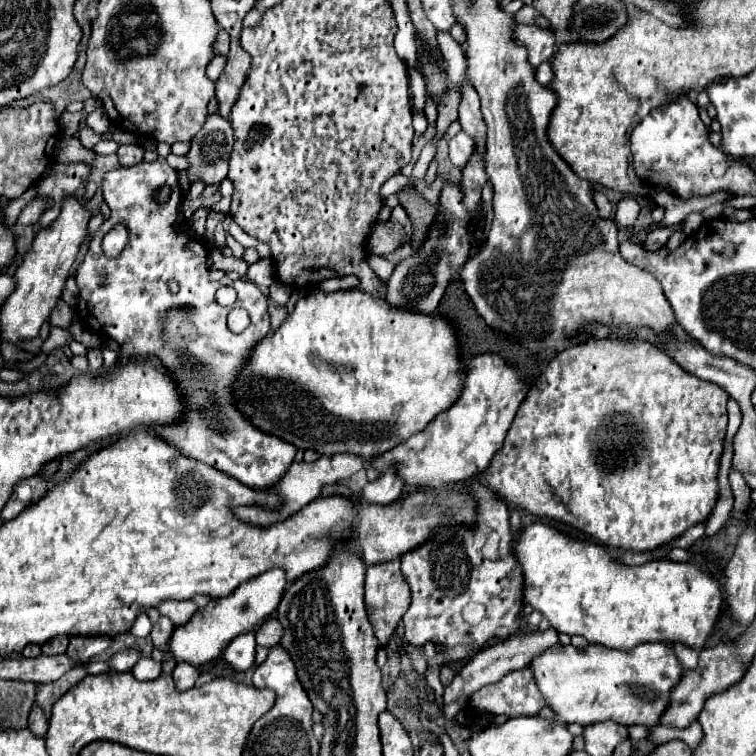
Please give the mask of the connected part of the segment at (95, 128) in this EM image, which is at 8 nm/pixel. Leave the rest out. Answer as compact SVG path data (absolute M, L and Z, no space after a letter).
M96 108L92 114L88 114L88 118L86 118L84 122L86 122L86 126L88 126L92 132L96 132L96 134L102 134L102 132L108 130L108 126L110 126L110 120L106 118L106 112L104 112L102 108Z

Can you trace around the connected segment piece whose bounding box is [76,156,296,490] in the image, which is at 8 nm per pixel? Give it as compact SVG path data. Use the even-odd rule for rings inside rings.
M162 156L150 164L140 162L104 174L102 196L112 214L100 230L92 234L88 254L76 270L76 282L80 288L78 312L92 330L110 336L120 344L118 358L122 362L154 354L176 378L184 392L186 416L182 422L174 426L158 426L154 432L182 450L184 456L206 462L250 488L270 490L292 466L296 448L254 428L238 412L230 392L252 346L270 332L266 310L268 298L248 280L224 278L222 282L212 282L208 278L206 246L190 238L186 230L174 232L172 228L182 204L182 190L176 186L176 180L178 172ZM162 186L170 186L170 198L166 204L158 204L154 198ZM116 224L128 228L128 244L116 258L108 258L102 250L102 238ZM172 278L180 284L178 294L168 290ZM222 284L236 288L236 306L250 312L252 322L240 334L230 332L226 326L228 308L220 306L214 298ZM182 320L192 320L196 324L198 338L194 342L186 342L178 336L178 324Z

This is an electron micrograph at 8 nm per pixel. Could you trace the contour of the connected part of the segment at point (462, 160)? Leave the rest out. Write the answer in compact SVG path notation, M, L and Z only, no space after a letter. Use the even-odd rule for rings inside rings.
M460 130L460 132L448 142L448 146L450 146L450 152L448 152L448 154L450 154L452 164L458 166L458 168L466 166L470 154L474 152L474 140L472 140L470 136L466 136L466 132Z

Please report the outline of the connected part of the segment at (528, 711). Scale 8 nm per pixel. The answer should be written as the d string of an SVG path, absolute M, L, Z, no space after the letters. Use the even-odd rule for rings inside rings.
M526 666L522 670L514 670L500 678L494 684L482 686L470 696L468 708L480 716L480 714L492 714L492 716L534 716L546 706L546 700L542 698L538 686L534 684L532 670Z

